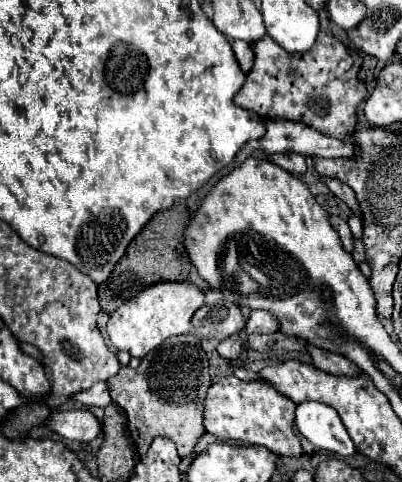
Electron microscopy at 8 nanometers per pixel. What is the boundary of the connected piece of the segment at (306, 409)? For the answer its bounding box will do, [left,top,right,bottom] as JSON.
[295,401,355,455]

